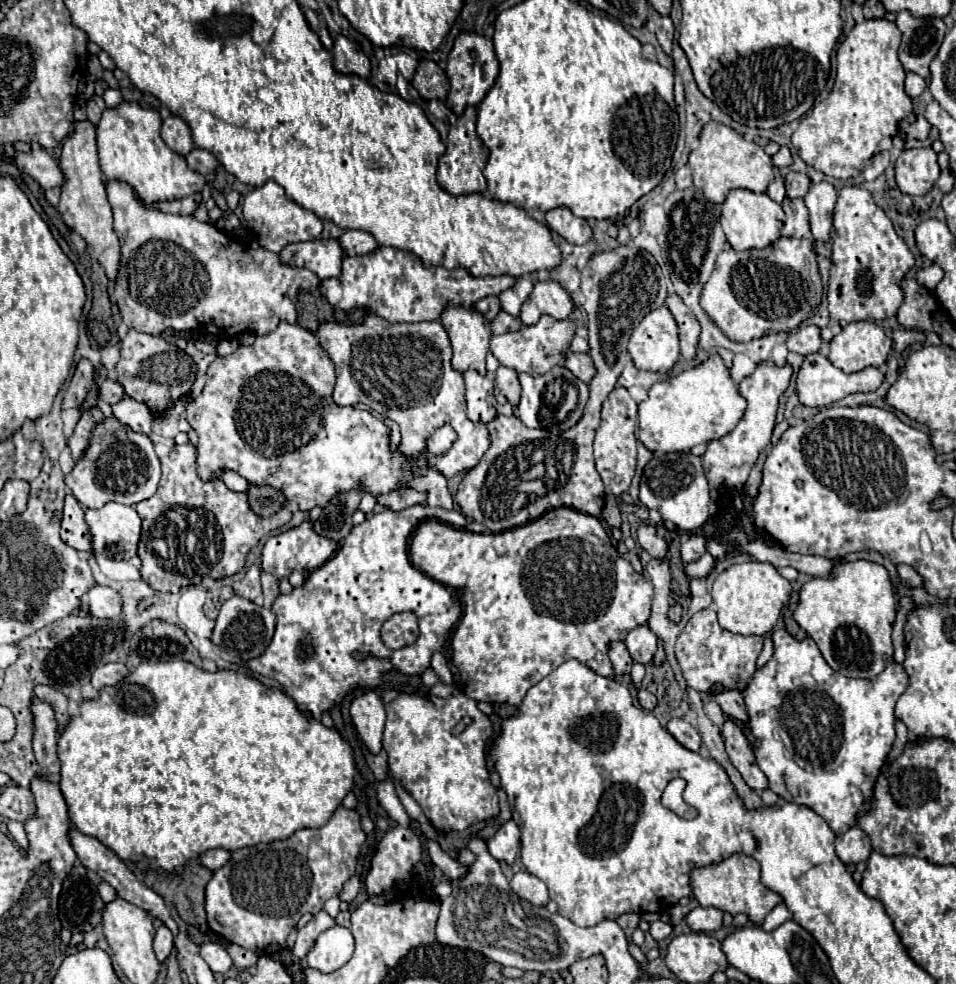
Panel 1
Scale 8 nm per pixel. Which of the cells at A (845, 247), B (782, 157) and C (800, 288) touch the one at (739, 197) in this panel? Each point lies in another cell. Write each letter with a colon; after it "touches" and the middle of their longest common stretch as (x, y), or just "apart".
A: apart
B: apart
C: touches (758, 248)

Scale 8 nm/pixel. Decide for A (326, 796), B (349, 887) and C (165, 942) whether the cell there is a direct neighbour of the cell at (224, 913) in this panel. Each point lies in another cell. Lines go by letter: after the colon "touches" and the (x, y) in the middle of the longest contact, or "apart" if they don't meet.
A: touches (288, 836)
B: touches (344, 882)
C: apart

